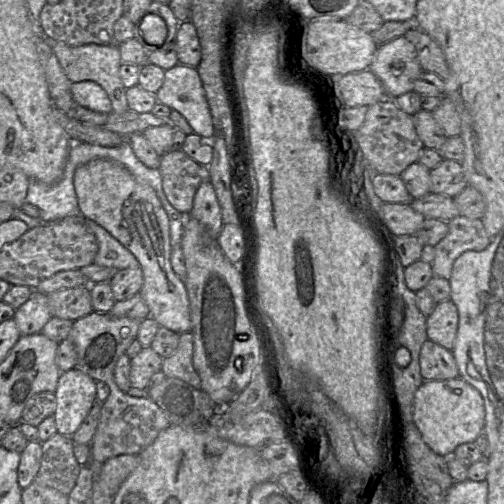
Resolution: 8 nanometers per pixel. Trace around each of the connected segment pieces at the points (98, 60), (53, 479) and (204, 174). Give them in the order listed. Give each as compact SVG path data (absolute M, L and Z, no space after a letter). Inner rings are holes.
M51 40L51 49L57 57L58 62L65 75L71 83L81 81L93 81L100 85L107 93L113 112L117 114L125 113L129 107L126 98L126 88L120 77L120 57L119 44L97 45L86 44L82 46L69 46L63 42Z
M59 433L43 442L40 468L33 481L68 496L82 467L74 456L74 445L70 436Z
M172 150L161 156L159 170L164 194L169 203L183 215L189 215L197 189L202 183L210 181L208 166L197 163L182 150Z

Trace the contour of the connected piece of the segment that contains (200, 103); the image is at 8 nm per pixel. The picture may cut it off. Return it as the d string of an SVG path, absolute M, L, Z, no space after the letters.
M178 63L166 70L163 84L155 96L157 101L178 111L194 133L206 140L215 136L205 90L196 68Z

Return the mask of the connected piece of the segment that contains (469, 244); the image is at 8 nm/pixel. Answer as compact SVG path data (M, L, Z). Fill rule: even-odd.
M457 216L448 222L447 235L438 242L431 262L433 277L450 279L455 260L466 251L482 251L492 241L481 219Z

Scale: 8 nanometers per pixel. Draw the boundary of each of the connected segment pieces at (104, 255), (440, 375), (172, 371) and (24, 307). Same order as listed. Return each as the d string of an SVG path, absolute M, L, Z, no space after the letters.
M85 219L85 225L95 236L98 244L94 264L118 270L140 267L136 257L103 227L90 219Z
M429 339L421 348L420 369L424 381L447 380L459 376L452 352Z
M180 334L175 352L163 358L162 371L166 377L178 378L196 389L201 389L201 379L193 366L193 334Z
M33 290L30 298L16 309L13 318L23 336L40 333L51 317L47 294Z

